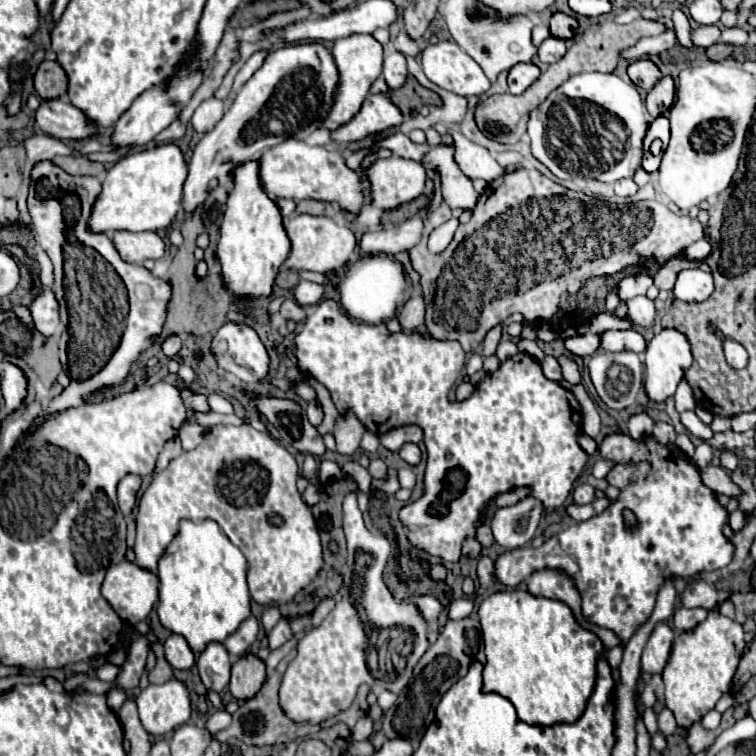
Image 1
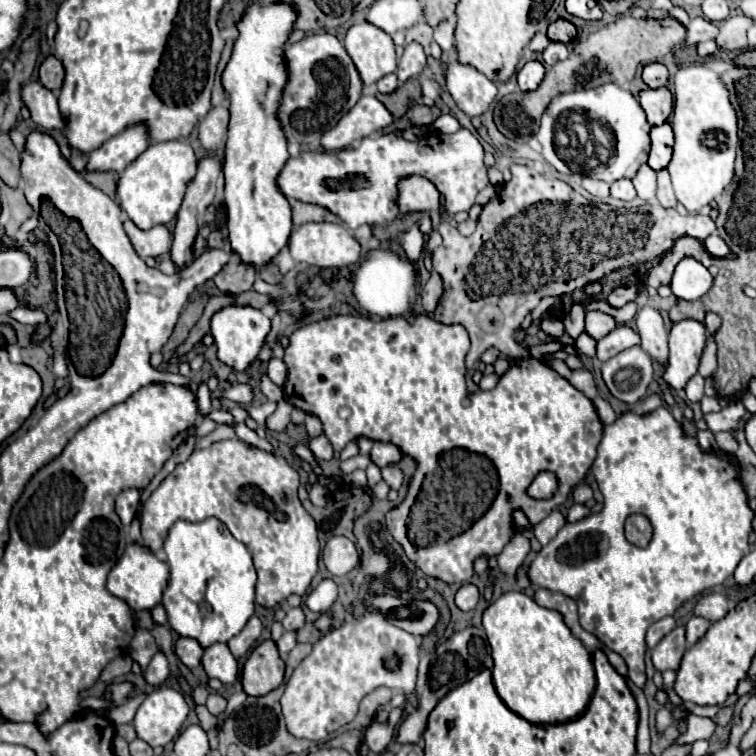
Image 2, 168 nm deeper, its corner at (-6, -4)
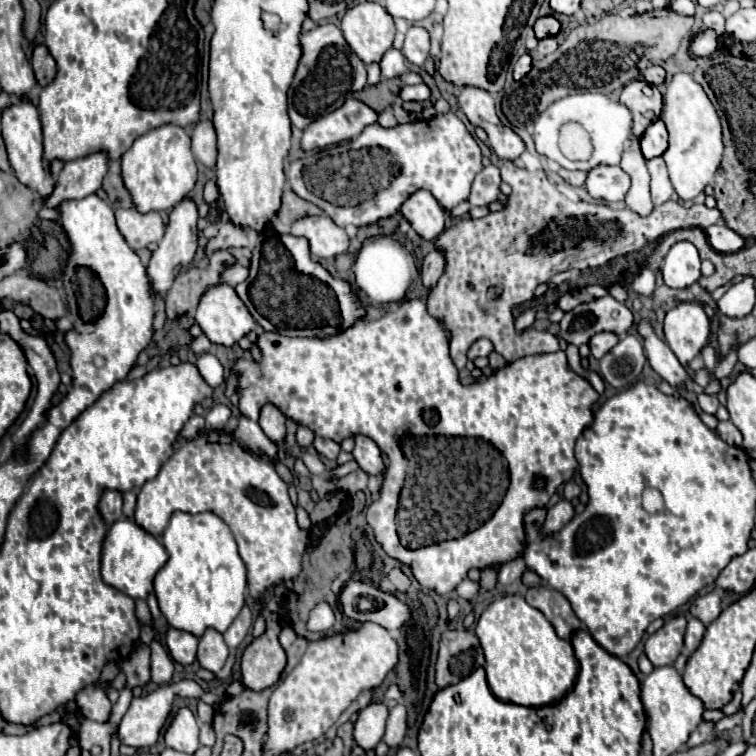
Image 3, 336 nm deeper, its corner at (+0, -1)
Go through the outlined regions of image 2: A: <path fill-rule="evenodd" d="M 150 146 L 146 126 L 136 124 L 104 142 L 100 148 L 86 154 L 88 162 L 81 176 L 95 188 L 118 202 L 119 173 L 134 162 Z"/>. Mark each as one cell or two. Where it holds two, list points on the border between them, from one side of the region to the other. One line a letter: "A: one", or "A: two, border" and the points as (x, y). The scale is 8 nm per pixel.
A: two, border (84, 171), (112, 170), (118, 173)

